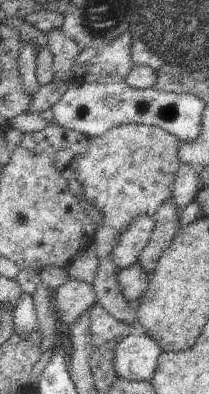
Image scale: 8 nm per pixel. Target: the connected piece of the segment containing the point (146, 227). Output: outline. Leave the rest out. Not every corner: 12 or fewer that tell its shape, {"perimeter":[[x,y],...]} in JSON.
{"perimeter":[[141,214],[121,235],[112,253],[118,270],[137,263],[155,226]]}

